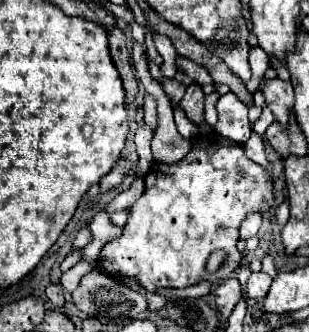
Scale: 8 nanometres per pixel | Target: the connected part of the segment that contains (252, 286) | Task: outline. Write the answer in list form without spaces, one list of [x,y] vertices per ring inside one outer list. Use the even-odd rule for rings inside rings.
[[[264,272],[250,274],[250,278],[248,278],[248,288],[246,288],[246,294],[248,294],[250,298],[256,298],[256,300],[260,300],[260,298],[264,298],[264,296],[266,296],[266,292],[268,292],[270,284],[272,284],[272,278],[270,278],[268,274],[264,274]]]

